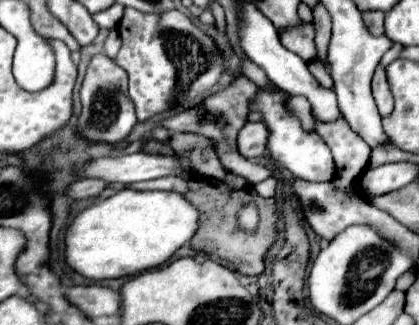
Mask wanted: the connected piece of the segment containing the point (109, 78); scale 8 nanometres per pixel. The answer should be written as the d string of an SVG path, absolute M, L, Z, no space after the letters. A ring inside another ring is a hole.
M95 54L89 62L87 74L81 86L81 102L83 102L83 112L79 116L79 130L87 140L115 144L123 140L137 122L133 100L129 100L129 94L127 94L125 70L119 68L105 54Z

